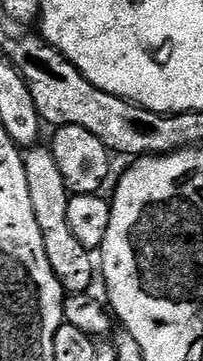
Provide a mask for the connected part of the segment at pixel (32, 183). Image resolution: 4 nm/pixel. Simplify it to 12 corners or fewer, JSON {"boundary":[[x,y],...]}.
{"boundary":[[52,148],[24,154],[31,208],[66,294],[94,287],[95,257],[67,227]]}

